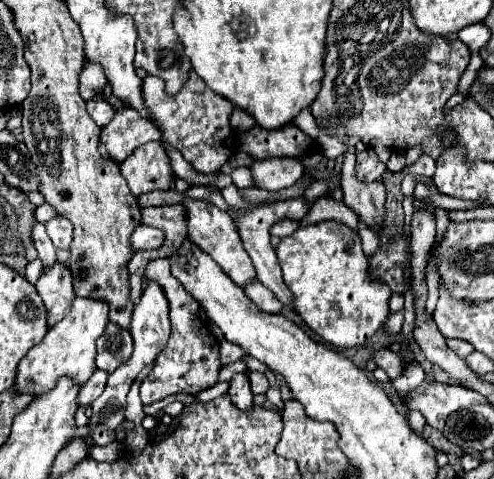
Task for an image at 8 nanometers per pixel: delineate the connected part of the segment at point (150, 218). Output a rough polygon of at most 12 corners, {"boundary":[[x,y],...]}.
{"boundary":[[185,204],[142,208],[173,254],[187,238]]}

